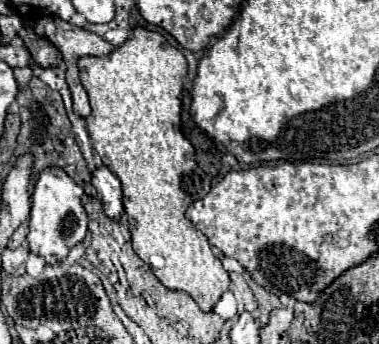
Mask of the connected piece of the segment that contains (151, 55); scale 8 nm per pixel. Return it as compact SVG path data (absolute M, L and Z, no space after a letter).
M134 28L134 38L126 40L112 54L104 58L80 58L78 68L80 82L88 90L92 106L92 114L88 118L90 142L102 162L122 182L122 204L128 216L134 252L154 270L156 278L168 290L188 292L204 312L212 312L220 296L230 288L230 276L222 268L222 262L212 254L208 240L202 236L200 242L200 232L196 232L184 216L186 208L194 200L204 198L210 190L210 180L196 164L194 146L180 130L180 94L186 78L186 58L162 34L146 28Z

